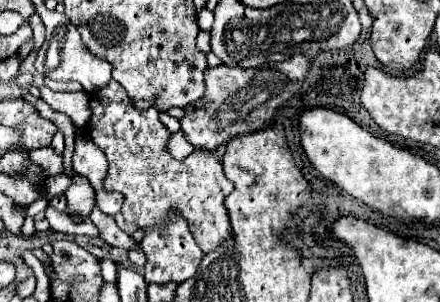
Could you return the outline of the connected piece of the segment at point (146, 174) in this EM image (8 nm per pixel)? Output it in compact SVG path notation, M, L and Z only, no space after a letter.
M110 80L104 88L100 88L98 92L92 94L90 110L92 110L92 116L84 128L86 136L106 154L106 160L108 160L108 174L106 174L102 186L104 186L104 190L116 190L116 192L124 194L122 216L126 222L132 222L144 230L146 228L164 228L166 220L170 218L170 210L176 210L178 216L182 216L188 222L190 232L202 252L210 252L222 240L230 238L224 198L232 192L234 184L224 176L222 162L212 152L208 152L208 150L204 152L202 148L196 148L188 158L174 160L172 154L168 152L170 130L162 124L160 112L156 108L148 108L146 112L138 112L136 108L132 108L126 90L116 80Z

